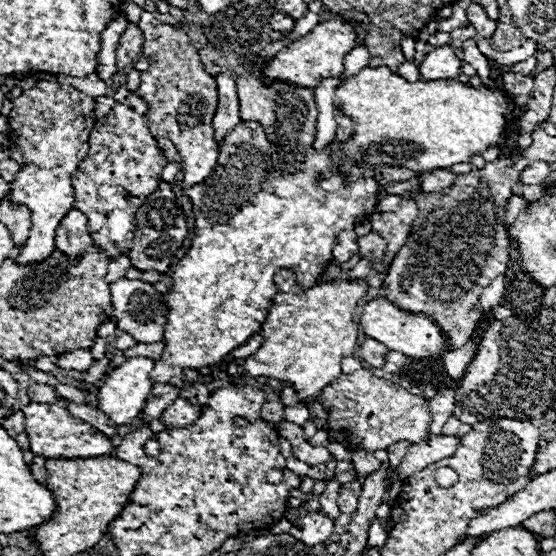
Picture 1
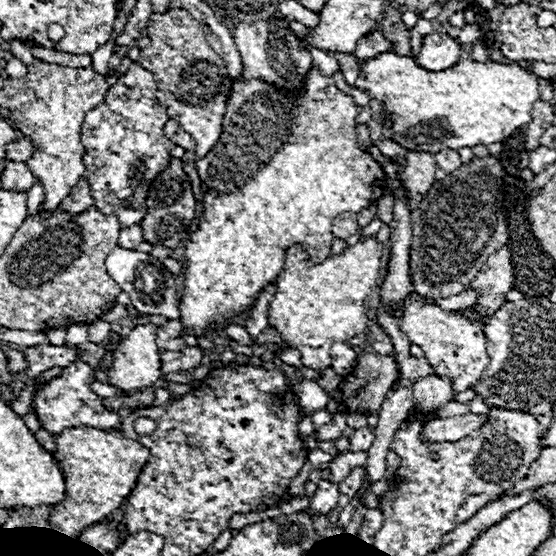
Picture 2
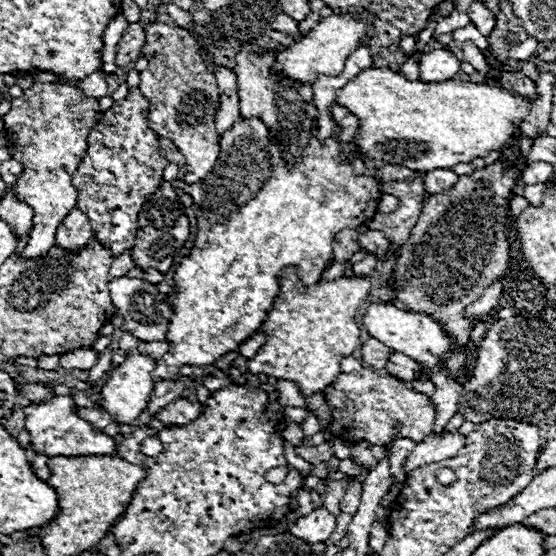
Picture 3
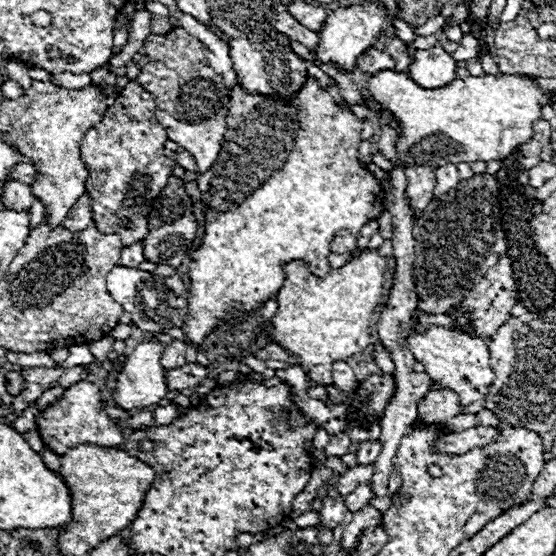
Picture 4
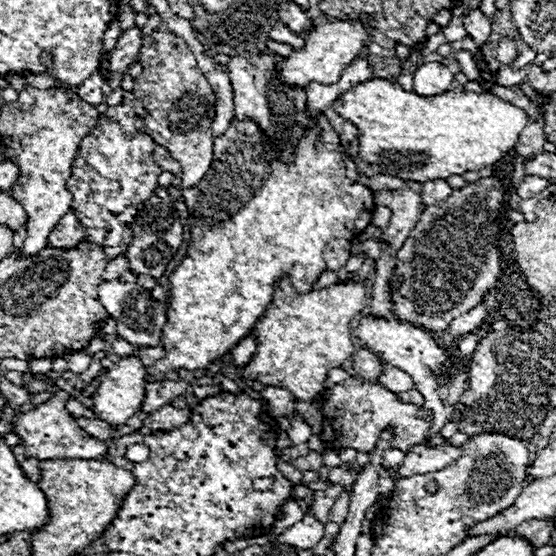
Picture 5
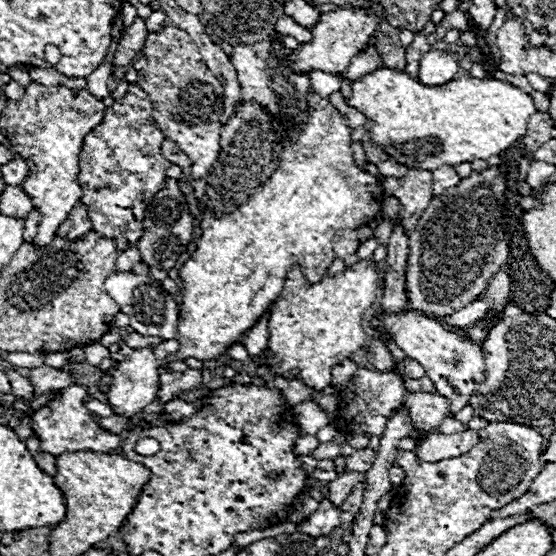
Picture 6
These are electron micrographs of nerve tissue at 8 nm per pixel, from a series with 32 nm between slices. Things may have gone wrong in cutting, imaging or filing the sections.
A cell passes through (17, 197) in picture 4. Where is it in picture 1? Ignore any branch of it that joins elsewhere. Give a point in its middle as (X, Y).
(18, 218)

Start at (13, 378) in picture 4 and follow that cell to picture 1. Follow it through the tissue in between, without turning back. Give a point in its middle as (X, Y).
(37, 393)

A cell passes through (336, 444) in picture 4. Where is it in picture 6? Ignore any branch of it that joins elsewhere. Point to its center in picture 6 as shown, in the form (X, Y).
(331, 450)

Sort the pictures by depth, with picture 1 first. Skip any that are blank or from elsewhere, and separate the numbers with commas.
1, 3, 5, 6, 2, 4

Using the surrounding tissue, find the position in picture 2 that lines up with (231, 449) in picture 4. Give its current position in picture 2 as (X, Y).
(228, 430)

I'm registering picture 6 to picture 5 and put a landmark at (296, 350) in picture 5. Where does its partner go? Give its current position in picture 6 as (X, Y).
(306, 341)

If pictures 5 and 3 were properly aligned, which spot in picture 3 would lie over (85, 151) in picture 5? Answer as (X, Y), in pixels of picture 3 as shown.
(92, 146)

